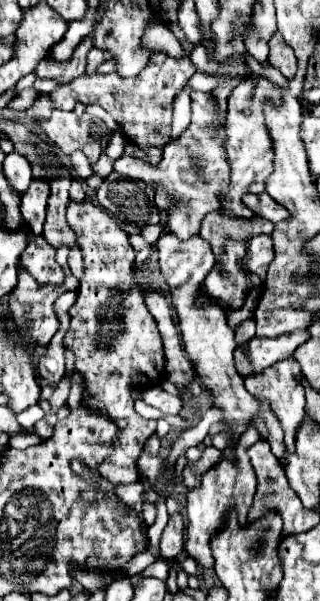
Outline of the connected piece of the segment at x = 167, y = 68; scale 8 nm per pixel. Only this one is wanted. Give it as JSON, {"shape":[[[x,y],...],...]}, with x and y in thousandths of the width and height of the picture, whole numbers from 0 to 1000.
{"shape":[[[494,87],[469,97],[463,110],[419,130],[369,130],[369,123],[250,126],[219,140],[150,153],[150,160],[163,166],[163,180],[181,183],[213,183],[213,170],[306,173],[363,200],[363,206],[388,216],[394,230],[425,243],[438,243],[444,250],[513,246],[531,230],[538,170],[569,153],[606,120],[613,110],[588,97],[531,97]]]}

